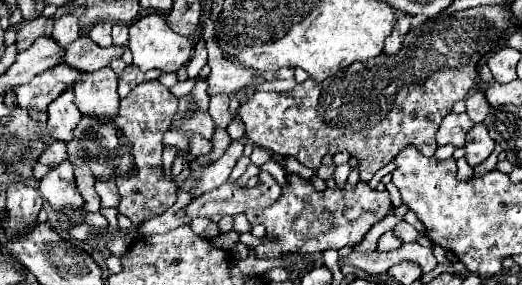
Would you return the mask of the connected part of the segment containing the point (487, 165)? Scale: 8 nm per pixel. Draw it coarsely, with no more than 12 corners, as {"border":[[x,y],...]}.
{"border":[[496,143],[492,154],[474,167],[474,176],[483,176],[496,169],[498,155],[502,151]]}

